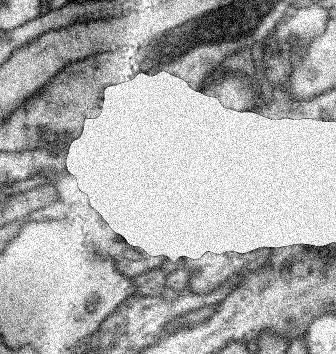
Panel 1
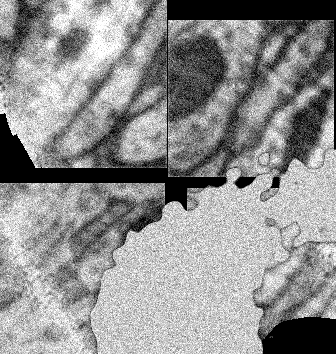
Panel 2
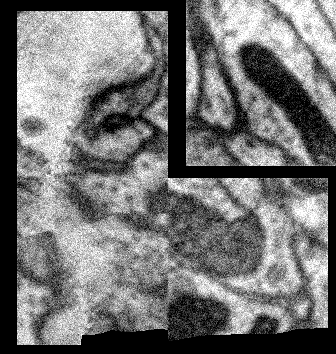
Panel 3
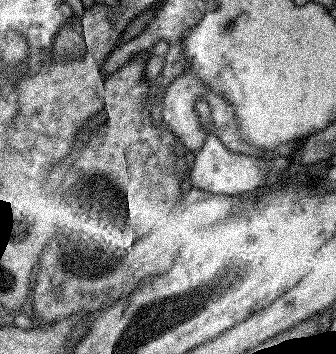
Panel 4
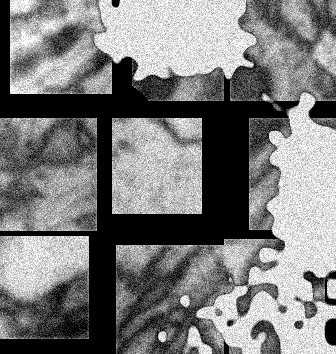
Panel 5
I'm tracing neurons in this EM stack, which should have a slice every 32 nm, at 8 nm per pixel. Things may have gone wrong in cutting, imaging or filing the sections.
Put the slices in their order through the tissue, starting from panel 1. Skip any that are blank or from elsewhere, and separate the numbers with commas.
1, 3, 4, 5, 2

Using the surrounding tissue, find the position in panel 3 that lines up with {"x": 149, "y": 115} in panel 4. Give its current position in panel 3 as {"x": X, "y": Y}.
{"x": 121, "y": 174}

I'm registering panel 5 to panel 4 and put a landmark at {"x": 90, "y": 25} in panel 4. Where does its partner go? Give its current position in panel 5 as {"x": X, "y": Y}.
{"x": 88, "y": 162}

